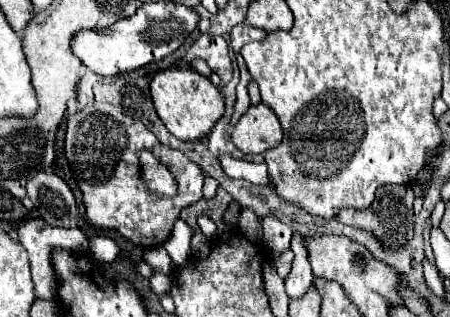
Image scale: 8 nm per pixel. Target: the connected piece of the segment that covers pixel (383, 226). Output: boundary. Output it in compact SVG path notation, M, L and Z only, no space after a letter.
M382 186L376 192L376 202L372 204L372 208L368 208L368 210L342 210L336 218L342 224L368 230L370 234L376 236L376 240L380 244L384 244L384 250L398 250L404 244L408 244L414 236L412 202L414 202L414 192L410 186Z

